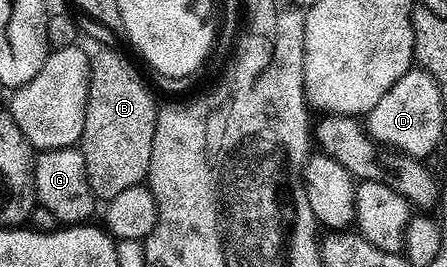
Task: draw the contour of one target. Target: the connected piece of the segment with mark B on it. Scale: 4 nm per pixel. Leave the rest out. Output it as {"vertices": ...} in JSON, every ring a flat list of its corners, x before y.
{"vertices":[[99,48,89,56,89,86,85,102,85,126,81,130,81,138,77,145,85,158,85,174,89,178,89,186,93,194,103,202,117,198,133,186,143,184,149,170,149,154,153,150,153,130,155,129,155,113,157,103,155,96,147,89,148,81,122,56,111,48]]}

